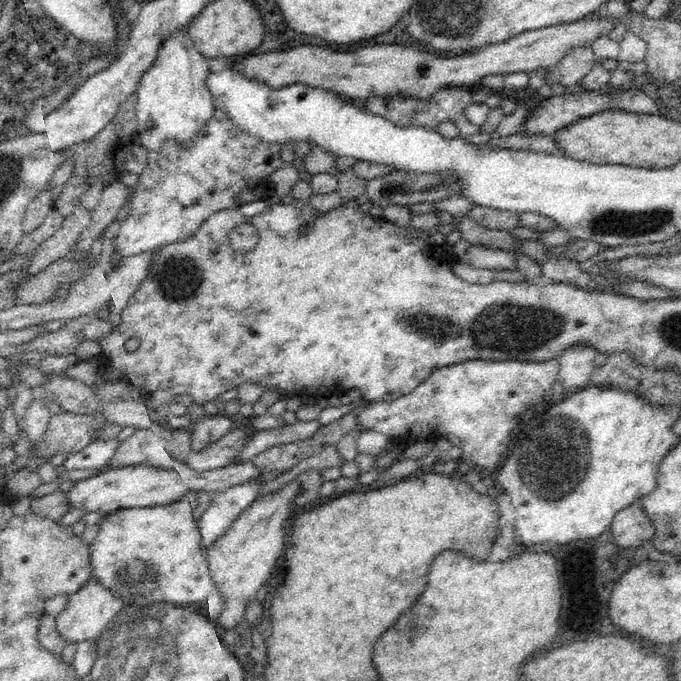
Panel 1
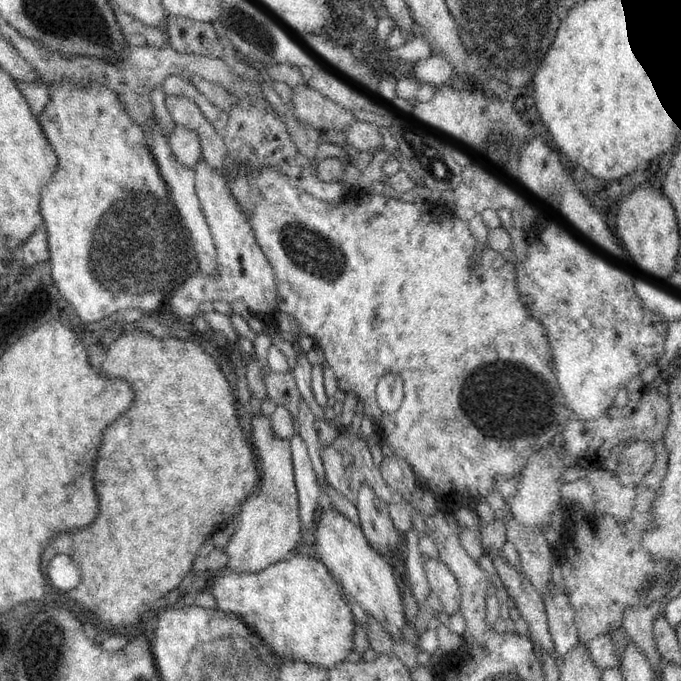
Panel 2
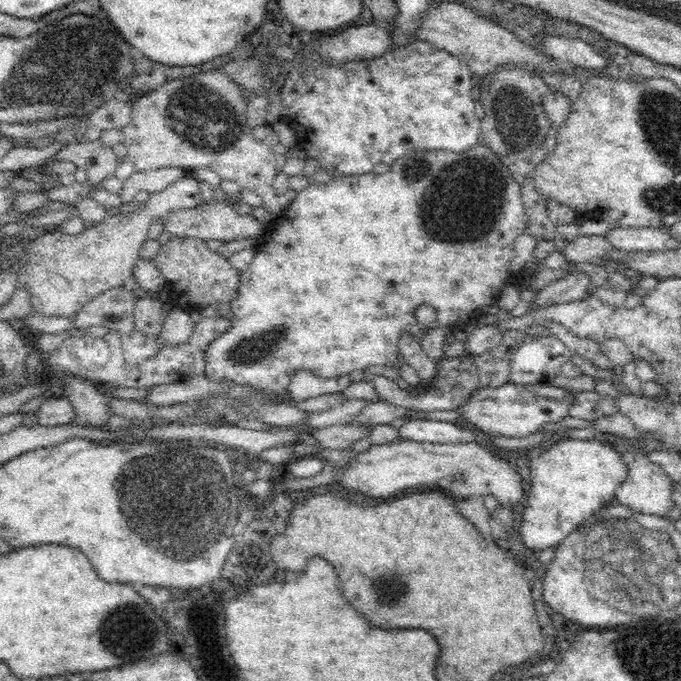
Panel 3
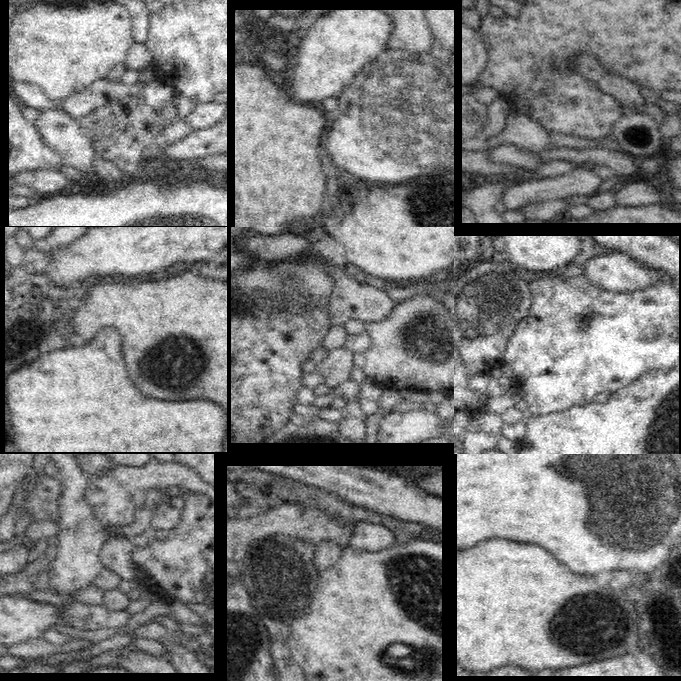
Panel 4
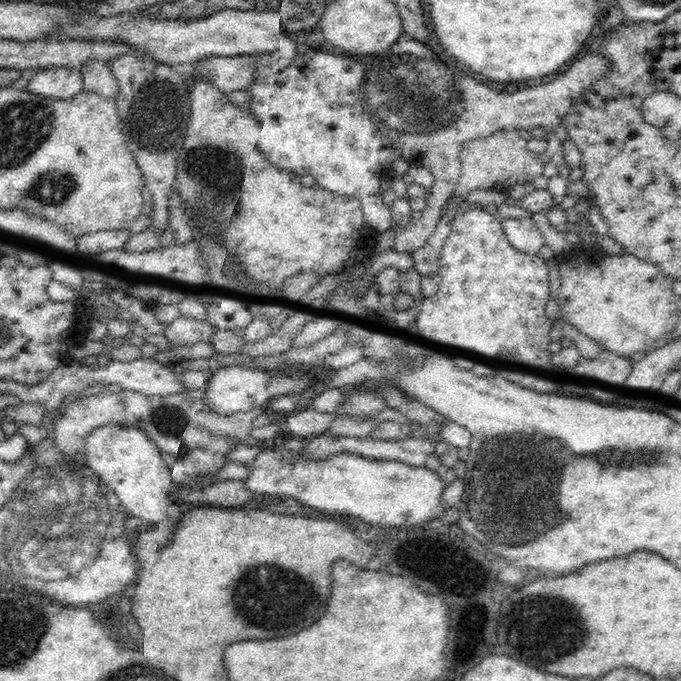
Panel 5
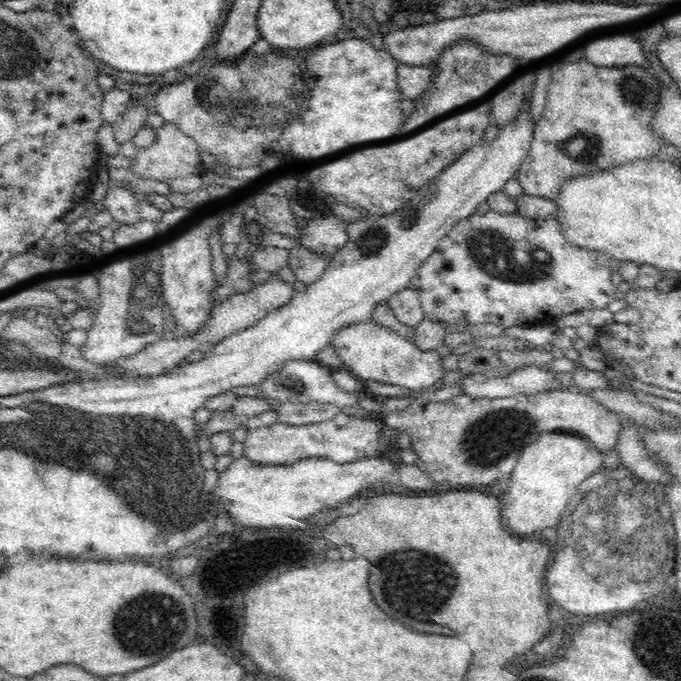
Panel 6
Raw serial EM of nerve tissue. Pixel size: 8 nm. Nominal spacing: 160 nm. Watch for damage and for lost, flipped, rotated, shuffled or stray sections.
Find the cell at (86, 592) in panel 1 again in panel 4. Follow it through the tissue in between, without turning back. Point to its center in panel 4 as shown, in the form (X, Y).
(411, 28)

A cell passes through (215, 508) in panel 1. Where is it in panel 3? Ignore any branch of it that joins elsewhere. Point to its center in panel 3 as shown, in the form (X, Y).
(426, 431)

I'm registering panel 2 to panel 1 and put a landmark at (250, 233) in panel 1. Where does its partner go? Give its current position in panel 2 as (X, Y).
(498, 316)

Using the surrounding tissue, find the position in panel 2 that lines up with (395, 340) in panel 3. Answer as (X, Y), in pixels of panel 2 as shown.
(359, 373)

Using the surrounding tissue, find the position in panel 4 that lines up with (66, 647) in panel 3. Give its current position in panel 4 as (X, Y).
(522, 642)

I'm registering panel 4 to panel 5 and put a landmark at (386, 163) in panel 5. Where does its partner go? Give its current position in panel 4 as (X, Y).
(513, 377)

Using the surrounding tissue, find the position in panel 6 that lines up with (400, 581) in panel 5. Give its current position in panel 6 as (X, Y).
(294, 574)

